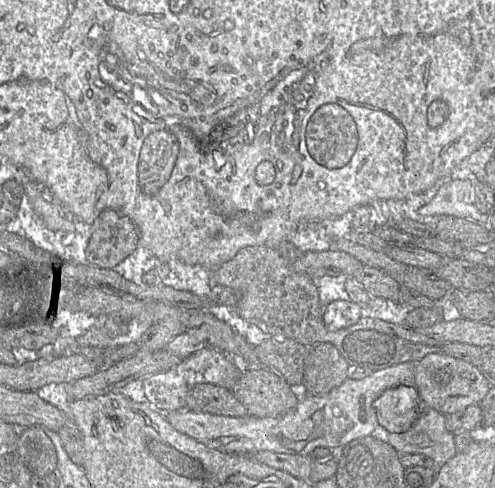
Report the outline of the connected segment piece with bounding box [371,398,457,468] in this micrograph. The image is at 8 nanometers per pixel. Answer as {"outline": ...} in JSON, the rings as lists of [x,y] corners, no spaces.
{"outline":[[[421,398],[418,401],[418,417],[409,430],[404,433],[391,433],[378,425],[371,435],[393,446],[399,455],[424,454],[434,460],[437,468],[457,453],[455,434],[446,429],[445,415],[431,408]]]}

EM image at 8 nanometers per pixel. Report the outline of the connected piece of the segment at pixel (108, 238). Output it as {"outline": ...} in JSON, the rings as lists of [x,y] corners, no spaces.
{"outline":[[[104,210],[91,226],[86,264],[113,269],[138,247],[140,234],[135,223],[115,210]]]}

